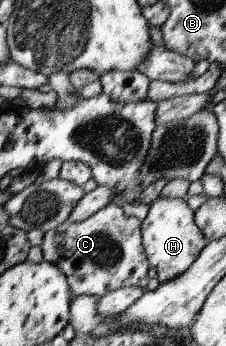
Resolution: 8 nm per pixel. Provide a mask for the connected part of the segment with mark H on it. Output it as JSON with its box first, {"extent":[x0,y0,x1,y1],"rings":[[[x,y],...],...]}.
{"extent":[141,197,208,283],"rings":[[[163,197],[150,204],[148,216],[141,225],[141,242],[149,266],[156,268],[160,283],[176,279],[189,270],[208,244],[202,230],[195,224],[195,212],[186,200]]]}

